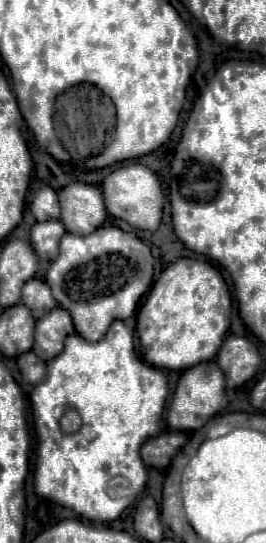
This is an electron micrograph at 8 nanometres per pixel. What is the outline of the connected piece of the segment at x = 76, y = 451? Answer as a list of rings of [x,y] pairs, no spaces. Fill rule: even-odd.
[[[115,320],[105,338],[99,342],[87,342],[79,334],[71,334],[65,340],[65,350],[47,362],[47,378],[31,392],[31,408],[35,416],[37,432],[37,468],[35,468],[35,492],[41,498],[71,508],[81,518],[91,522],[111,522],[137,498],[145,488],[147,468],[141,460],[141,446],[147,438],[157,436],[159,420],[163,416],[165,400],[169,395],[167,378],[159,368],[145,364],[133,344],[133,330],[123,320]],[[67,410],[77,410],[83,418],[83,426],[77,434],[63,434],[59,420]]]

